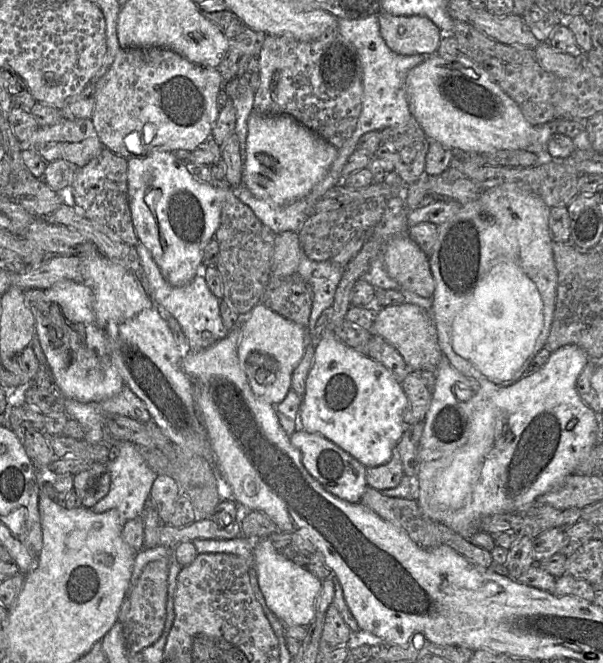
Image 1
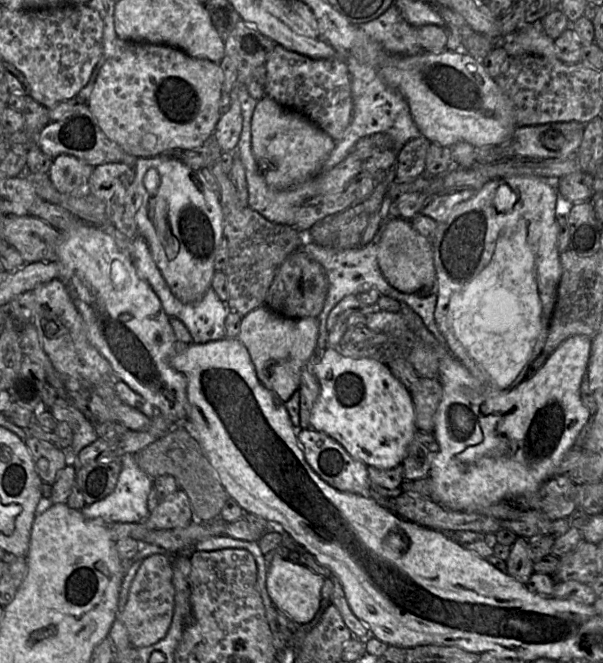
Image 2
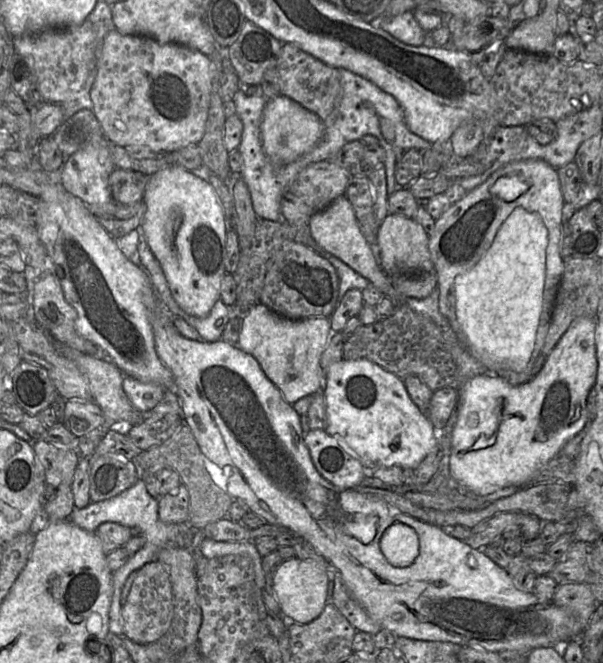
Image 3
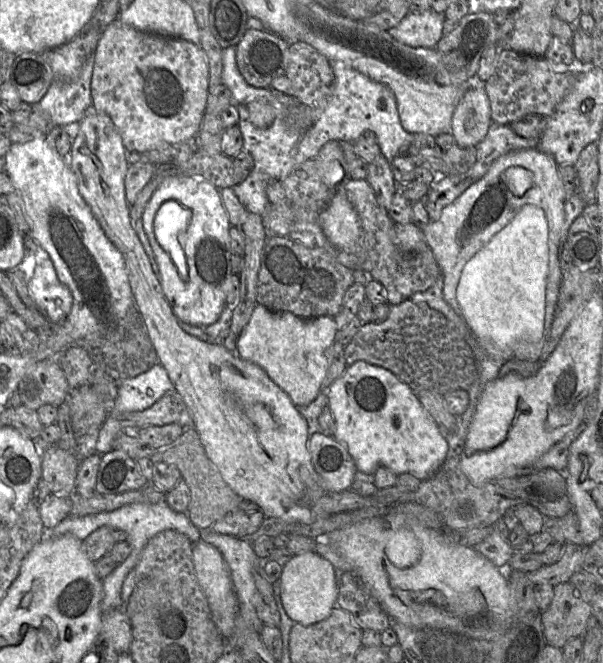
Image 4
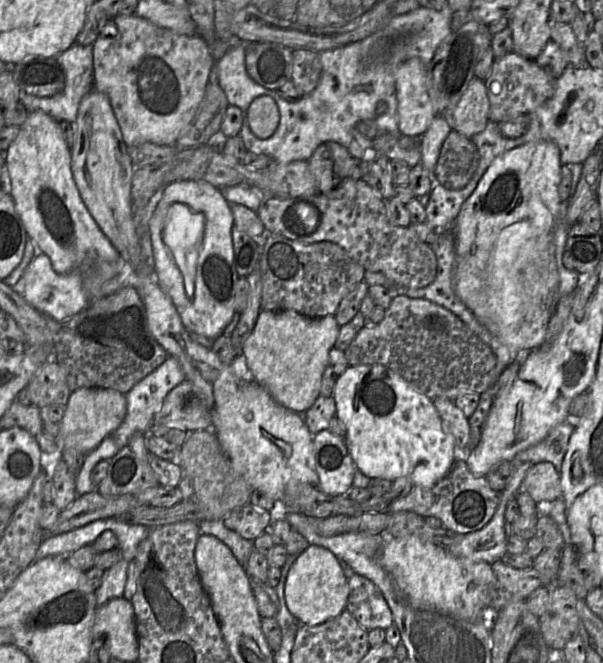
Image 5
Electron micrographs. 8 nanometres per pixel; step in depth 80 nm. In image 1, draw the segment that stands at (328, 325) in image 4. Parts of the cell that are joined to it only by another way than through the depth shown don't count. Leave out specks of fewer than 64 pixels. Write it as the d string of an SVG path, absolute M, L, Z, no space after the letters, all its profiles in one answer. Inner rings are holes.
M257 304L244 317L244 328L238 346L238 359L253 393L277 406L292 389L292 374L310 343L307 327L296 324L268 308Z

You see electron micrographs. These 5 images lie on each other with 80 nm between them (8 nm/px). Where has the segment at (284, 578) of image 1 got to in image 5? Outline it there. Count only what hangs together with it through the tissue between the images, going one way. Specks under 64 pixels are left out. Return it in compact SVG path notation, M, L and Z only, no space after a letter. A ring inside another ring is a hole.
M309 545L289 569L284 594L287 607L299 625L319 625L346 610L349 597L348 578L339 559L330 550Z

